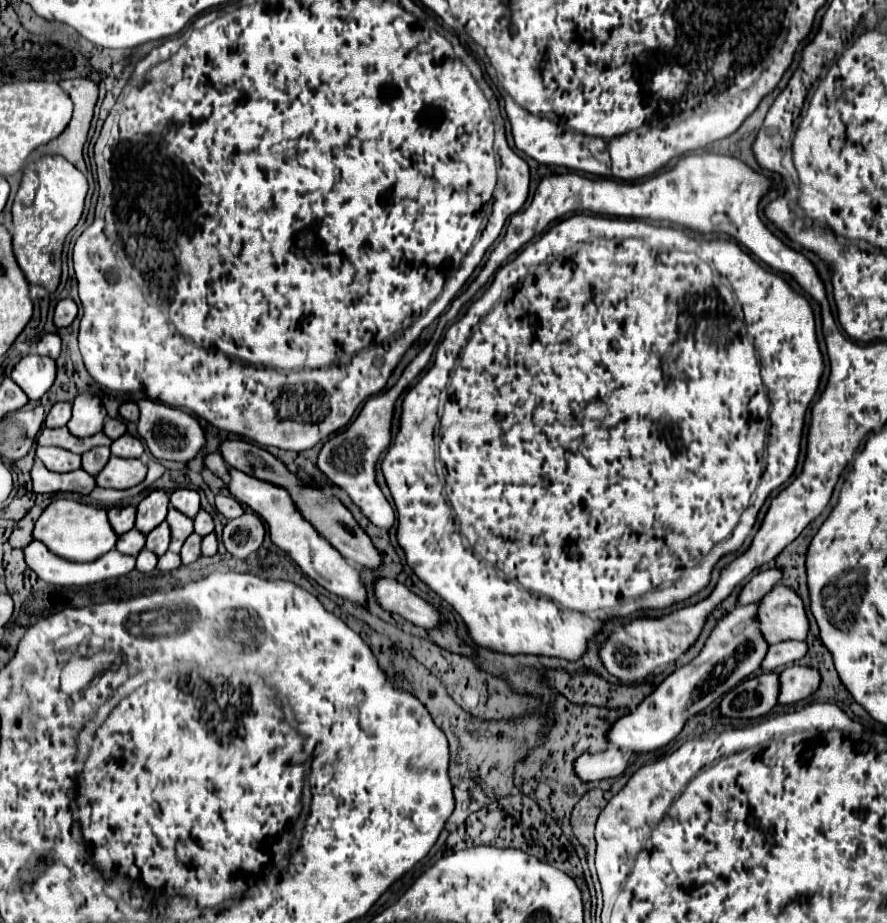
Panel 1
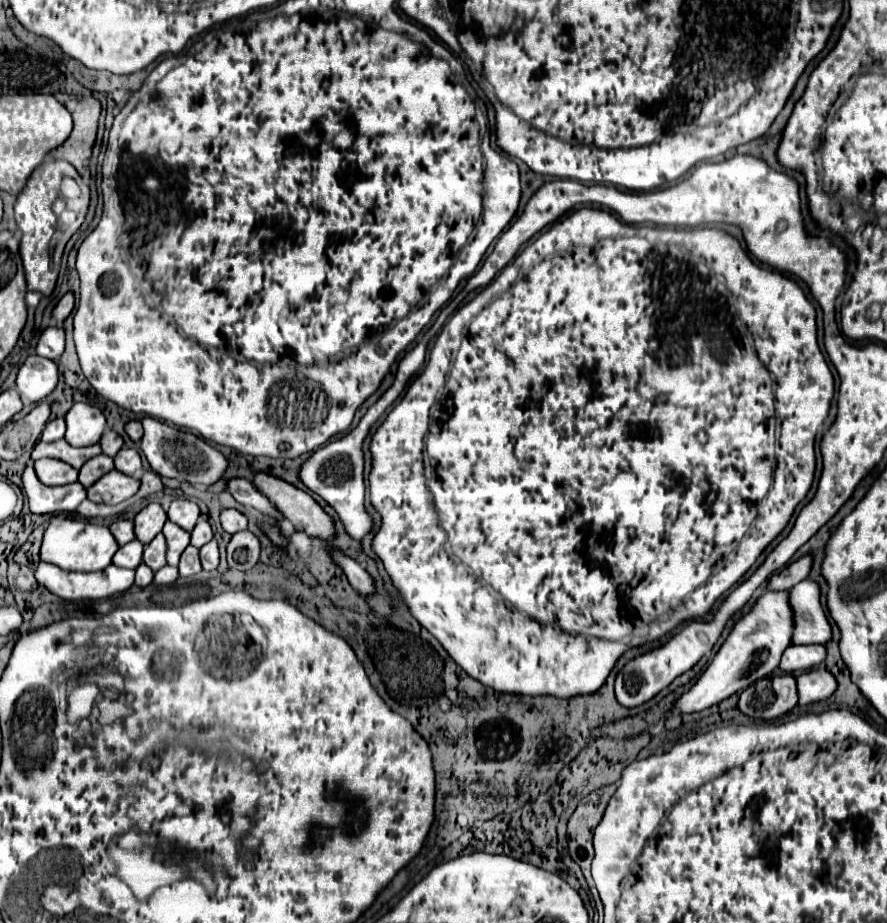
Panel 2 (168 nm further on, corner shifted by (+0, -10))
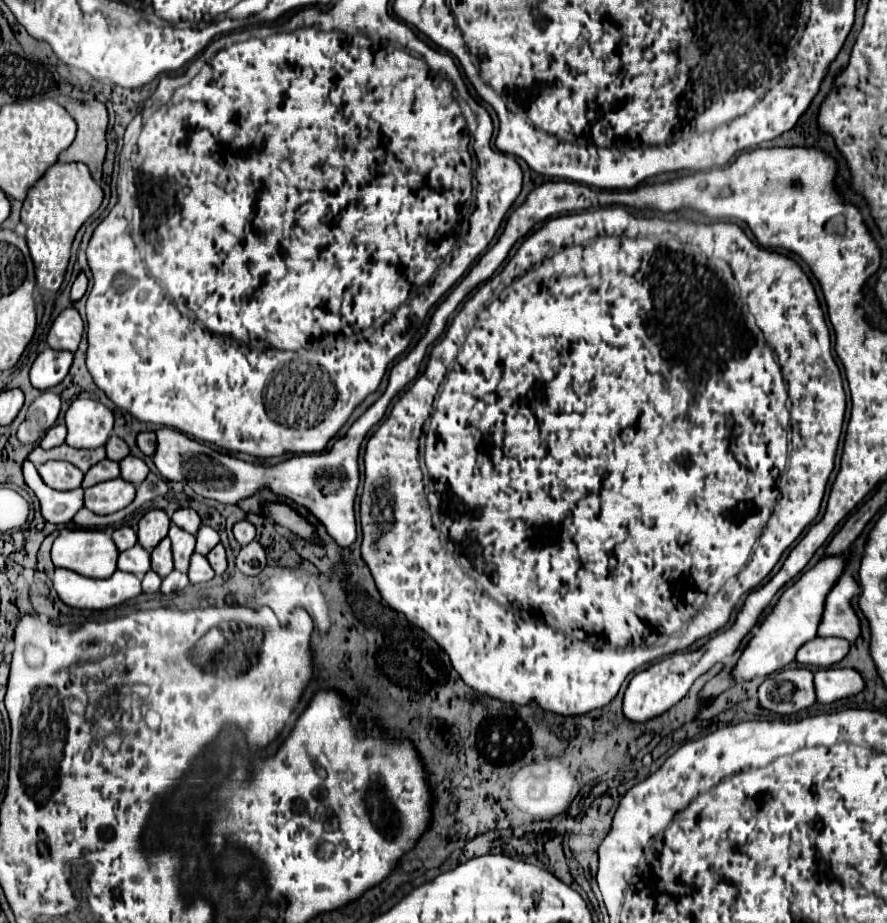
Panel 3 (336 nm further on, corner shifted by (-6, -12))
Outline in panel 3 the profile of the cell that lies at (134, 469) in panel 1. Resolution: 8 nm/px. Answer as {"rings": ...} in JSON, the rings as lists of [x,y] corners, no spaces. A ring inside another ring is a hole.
{"rings":[[[114,478],[102,484],[96,484],[86,490],[84,494],[84,506],[96,514],[112,514],[122,508],[126,508],[136,496],[136,486]]]}

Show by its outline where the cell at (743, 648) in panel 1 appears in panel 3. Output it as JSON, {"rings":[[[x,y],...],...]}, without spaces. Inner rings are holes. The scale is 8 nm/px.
{"rings":[[[832,556],[826,560],[820,560],[814,568],[810,568],[806,574],[802,574],[790,588],[782,592],[776,606],[770,610],[770,614],[760,622],[758,628],[754,628],[754,636],[742,650],[736,666],[732,668],[732,680],[734,682],[748,682],[756,676],[770,676],[776,670],[782,670],[788,666],[798,648],[812,638],[816,638],[816,630],[822,616],[822,606],[828,590],[838,580],[840,572],[844,570],[846,556]]]}

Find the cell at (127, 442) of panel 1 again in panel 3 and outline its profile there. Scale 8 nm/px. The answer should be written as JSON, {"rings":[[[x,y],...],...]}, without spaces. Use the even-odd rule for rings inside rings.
{"rings":[[[128,454],[122,462],[120,462],[120,470],[122,470],[122,478],[124,480],[130,480],[134,486],[138,486],[138,484],[142,484],[144,482],[144,478],[148,476],[148,466],[144,464],[144,460],[140,460],[140,458],[136,458],[136,456],[132,456],[132,454]]]}

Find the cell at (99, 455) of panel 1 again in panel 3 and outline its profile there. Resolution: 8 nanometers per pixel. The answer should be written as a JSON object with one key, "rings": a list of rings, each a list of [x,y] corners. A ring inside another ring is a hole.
{"rings":[[[104,458],[102,462],[94,464],[94,466],[86,472],[84,482],[82,482],[82,488],[86,490],[86,488],[90,488],[90,486],[94,486],[94,484],[98,484],[98,482],[112,480],[112,478],[118,478],[118,476],[120,476],[120,466],[118,466],[118,462],[112,462],[112,460],[108,460],[108,458]]]}

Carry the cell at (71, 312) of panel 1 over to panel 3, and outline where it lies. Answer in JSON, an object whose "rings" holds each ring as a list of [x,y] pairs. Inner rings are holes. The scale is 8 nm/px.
{"rings":[[[82,272],[82,274],[78,274],[78,278],[76,278],[74,284],[72,284],[72,292],[70,292],[70,300],[72,300],[72,304],[78,302],[78,300],[84,296],[86,288],[88,288],[88,280],[86,280],[86,276],[84,276],[84,272]]]}

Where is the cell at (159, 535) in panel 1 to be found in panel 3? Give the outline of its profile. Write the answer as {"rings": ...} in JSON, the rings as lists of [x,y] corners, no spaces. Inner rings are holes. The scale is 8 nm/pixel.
{"rings":[[[164,538],[154,550],[152,550],[152,570],[160,576],[166,578],[174,566],[172,566],[172,550],[170,550],[170,538]]]}

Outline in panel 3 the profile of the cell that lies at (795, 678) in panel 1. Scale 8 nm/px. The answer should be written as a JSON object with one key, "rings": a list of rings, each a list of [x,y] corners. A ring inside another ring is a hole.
{"rings":[[[822,668],[814,672],[814,690],[820,704],[832,704],[862,692],[864,680],[852,668]]]}

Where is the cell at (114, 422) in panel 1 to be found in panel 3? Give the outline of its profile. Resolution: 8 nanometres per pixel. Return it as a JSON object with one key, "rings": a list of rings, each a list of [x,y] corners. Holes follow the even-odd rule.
{"rings":[[[110,436],[110,440],[106,442],[106,452],[108,452],[108,458],[114,460],[114,462],[120,462],[124,456],[128,456],[128,446],[122,438],[118,436]]]}

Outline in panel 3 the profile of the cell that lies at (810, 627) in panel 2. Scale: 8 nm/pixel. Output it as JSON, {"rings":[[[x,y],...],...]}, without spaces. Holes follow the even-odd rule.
{"rings":[[[842,574],[834,588],[826,596],[826,608],[818,626],[818,636],[838,636],[854,642],[860,634],[860,622],[852,608],[852,602],[858,598],[860,586],[852,574]]]}

